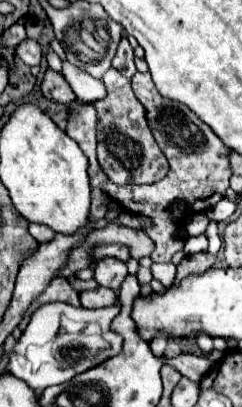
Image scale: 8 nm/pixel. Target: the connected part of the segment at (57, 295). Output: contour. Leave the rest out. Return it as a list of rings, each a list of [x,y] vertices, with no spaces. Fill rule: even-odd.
[[[56,276],[54,280],[52,280],[52,284],[40,294],[40,298],[28,308],[28,314],[22,318],[22,322],[20,322],[20,330],[24,330],[26,326],[28,326],[28,322],[30,322],[30,316],[32,316],[32,312],[36,310],[36,308],[40,308],[42,304],[46,304],[46,302],[68,302],[68,304],[72,304],[72,306],[80,306],[80,296],[78,296],[78,292],[68,284],[68,280],[66,278],[62,278],[62,276]]]

